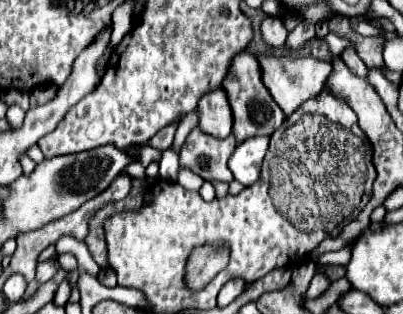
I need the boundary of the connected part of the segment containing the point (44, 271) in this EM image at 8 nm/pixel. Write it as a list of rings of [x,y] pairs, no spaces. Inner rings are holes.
[[[53,257],[53,259],[47,259],[45,263],[39,263],[37,265],[37,281],[41,281],[41,283],[45,283],[45,281],[49,281],[49,279],[53,279],[53,275],[57,273],[57,267],[59,263],[57,263],[57,259]]]

